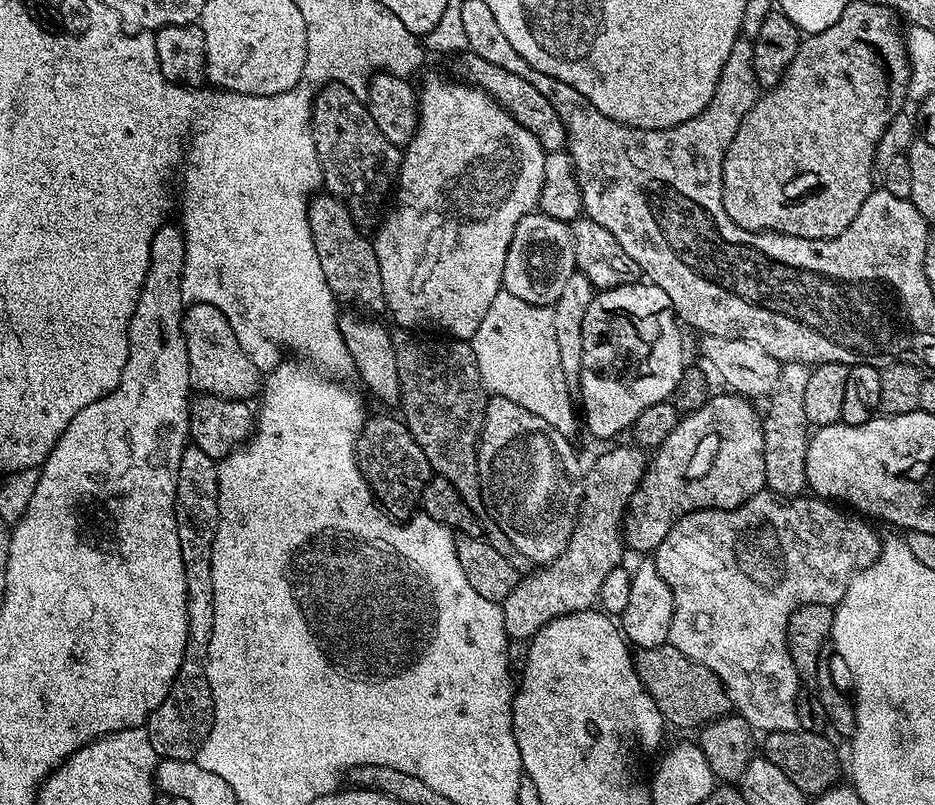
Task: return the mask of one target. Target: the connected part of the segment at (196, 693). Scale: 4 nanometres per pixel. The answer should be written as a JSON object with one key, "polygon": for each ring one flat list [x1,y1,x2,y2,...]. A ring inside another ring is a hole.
{"polygon":[[195,446,184,449,180,469,176,471,176,521,178,522,178,538,182,546,182,558,184,559,184,573,188,579,188,638,184,661,158,710,154,710,146,721,148,737,154,746,157,757,166,760,191,760,196,752,206,742,206,738,212,729,212,715,214,714,214,702,210,682,206,678,204,660,208,657,208,643,212,626,210,613,212,611,212,595,214,586,211,579,205,578,206,564,200,561,200,556,211,557,212,543,216,537,218,526,218,464,210,458,210,454,202,454]]}

